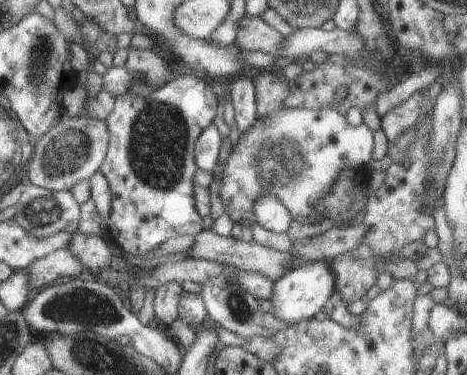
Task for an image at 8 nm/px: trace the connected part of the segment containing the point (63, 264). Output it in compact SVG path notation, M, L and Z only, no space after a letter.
M65 248L54 251L52 254L34 261L30 266L26 267L24 271L29 275L30 288L35 292L47 286L48 283L80 277L83 275L83 272L85 272L85 269L78 262L78 259Z

